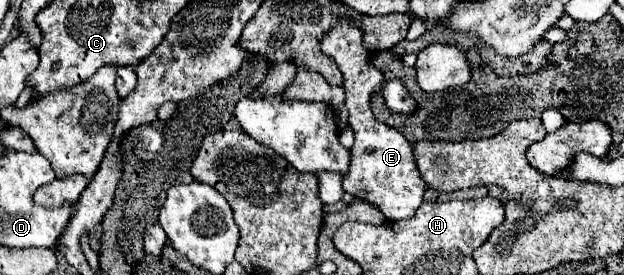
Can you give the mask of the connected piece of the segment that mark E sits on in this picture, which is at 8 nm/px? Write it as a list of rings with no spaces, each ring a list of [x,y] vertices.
[[[338,24],[322,38],[322,52],[332,56],[344,74],[348,124],[354,130],[354,146],[350,170],[344,176],[344,192],[374,204],[388,220],[402,220],[414,216],[424,202],[426,182],[414,162],[414,146],[394,128],[378,122],[370,110],[370,98],[376,88],[384,86],[384,76],[370,64],[370,52],[362,46],[362,32],[352,24]]]

